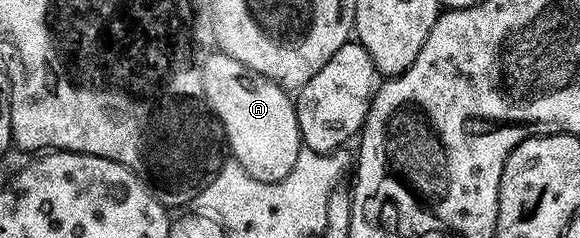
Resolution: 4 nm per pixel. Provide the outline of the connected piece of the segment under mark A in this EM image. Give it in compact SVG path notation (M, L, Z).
M219 50L209 54L204 66L204 99L208 101L213 116L216 117L222 129L223 139L232 147L231 155L253 178L266 183L277 184L284 180L294 170L294 166L301 163L302 141L298 130L296 105L293 97L280 85L270 78L250 70L238 58L230 58Z

